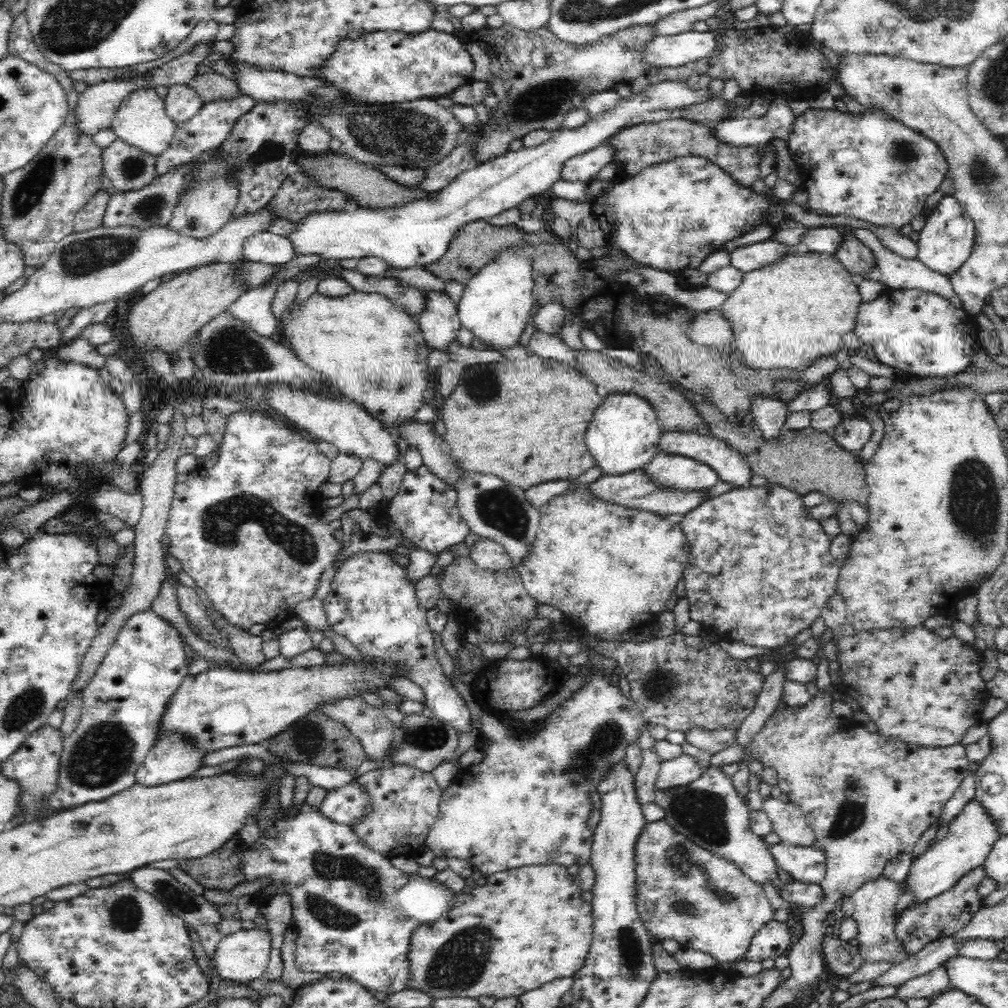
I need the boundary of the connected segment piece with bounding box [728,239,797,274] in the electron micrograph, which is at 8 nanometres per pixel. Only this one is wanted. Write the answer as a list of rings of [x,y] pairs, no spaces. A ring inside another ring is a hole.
[[[770,239],[755,240],[737,247],[728,253],[728,259],[730,259],[729,266],[736,268],[736,270],[743,274],[758,268],[764,268],[768,264],[774,264],[786,252],[790,252],[791,249],[797,249],[797,247],[789,248]]]

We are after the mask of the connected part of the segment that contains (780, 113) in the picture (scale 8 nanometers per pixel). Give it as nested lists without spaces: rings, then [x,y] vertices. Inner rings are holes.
[[[776,98],[775,100],[771,100],[766,116],[758,118],[750,113],[744,117],[722,119],[711,126],[711,131],[718,139],[718,142],[728,144],[732,148],[736,148],[736,146],[757,147],[758,145],[768,143],[774,136],[785,139],[790,134],[794,117],[795,115],[787,105],[787,100]]]

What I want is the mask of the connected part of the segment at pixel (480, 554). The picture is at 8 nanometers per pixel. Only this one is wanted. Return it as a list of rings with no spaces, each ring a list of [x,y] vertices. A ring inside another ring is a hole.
[[[488,538],[473,544],[470,556],[482,570],[496,572],[510,571],[515,568],[512,557],[508,555],[506,549]]]

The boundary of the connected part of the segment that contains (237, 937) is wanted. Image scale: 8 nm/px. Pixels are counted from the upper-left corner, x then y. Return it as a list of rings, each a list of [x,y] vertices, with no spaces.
[[[240,929],[223,936],[213,955],[213,963],[221,980],[232,984],[248,984],[266,972],[271,952],[267,931]]]

